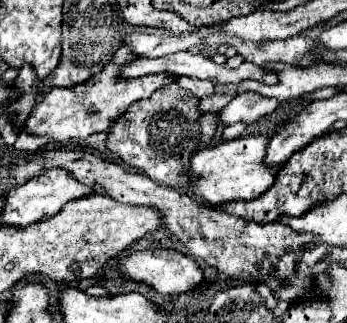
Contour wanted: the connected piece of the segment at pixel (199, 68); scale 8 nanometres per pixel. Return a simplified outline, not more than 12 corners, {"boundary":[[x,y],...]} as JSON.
{"boundary":[[180,51],[162,59],[140,59],[124,77],[174,73],[212,83],[260,79],[272,75],[258,65],[236,69],[214,63],[200,53]]}

